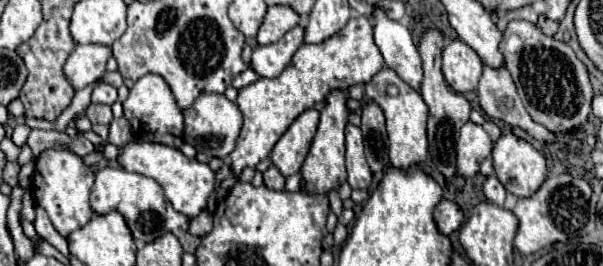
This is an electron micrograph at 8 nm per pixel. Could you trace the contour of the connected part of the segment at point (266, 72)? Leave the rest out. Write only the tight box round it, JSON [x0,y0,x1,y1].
[250,25,306,79]

